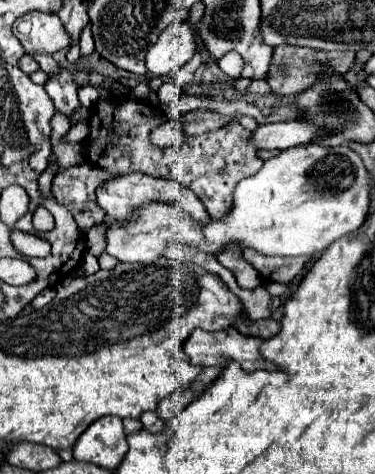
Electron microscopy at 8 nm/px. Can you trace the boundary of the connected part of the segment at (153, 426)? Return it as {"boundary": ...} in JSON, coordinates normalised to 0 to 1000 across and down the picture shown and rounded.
{"boundary":[[[389,867],[389,871],[379,871],[373,888],[379,888],[384,905],[389,905],[389,909],[405,909],[405,914],[432,909],[432,905],[437,905],[437,897],[443,897],[443,892],[437,892],[437,888],[411,871],[411,867]]]}

